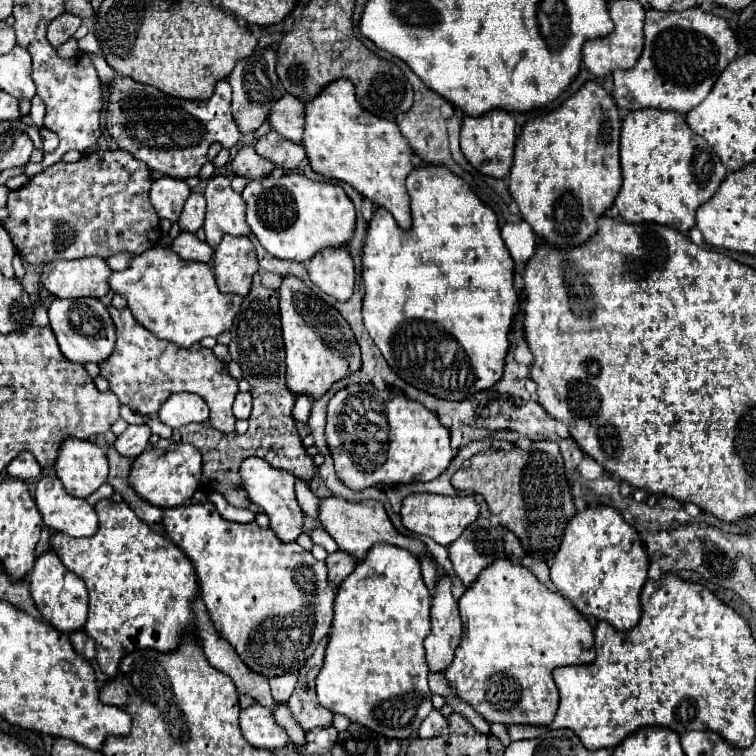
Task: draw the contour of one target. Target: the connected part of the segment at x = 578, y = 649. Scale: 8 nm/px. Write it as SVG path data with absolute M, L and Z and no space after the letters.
M499 559L487 565L477 581L459 599L463 633L453 661L443 677L461 701L469 703L487 723L503 725L551 725L559 707L559 691L553 683L553 669L559 665L591 663L595 657L593 629L589 621L559 593L549 591L527 567Z

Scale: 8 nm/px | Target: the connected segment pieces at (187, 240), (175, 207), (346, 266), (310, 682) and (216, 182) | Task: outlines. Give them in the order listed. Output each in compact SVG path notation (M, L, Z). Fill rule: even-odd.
M181 231L179 237L173 239L171 249L173 249L181 259L193 259L193 261L203 261L203 263L207 263L207 261L213 257L213 249L211 249L205 241L199 241L199 239L195 237L195 233L187 233L187 231Z
M159 177L153 181L149 199L161 219L177 221L183 209L185 199L191 195L191 189L185 181L173 177Z
M325 247L305 263L311 281L327 295L347 301L355 285L355 267L347 247Z
M327 637L319 643L315 653L301 667L297 687L291 695L291 699L287 701L289 709L293 709L293 715L297 717L297 723L305 731L311 731L315 727L331 727L333 725L333 713L329 709L321 707L317 701L317 695L315 695L315 677L321 669L321 661L325 655L325 641L327 641Z
M223 175L209 179L205 189L207 211L203 221L203 231L207 243L215 249L225 233L229 235L249 235L249 225L245 223L245 201L239 193L231 189L231 183Z

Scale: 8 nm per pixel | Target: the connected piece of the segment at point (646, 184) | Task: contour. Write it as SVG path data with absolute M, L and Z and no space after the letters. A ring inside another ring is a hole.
M637 109L623 119L621 175L623 185L615 197L615 207L625 221L653 221L687 233L695 225L697 207L713 197L727 171L709 143L687 127L681 113Z

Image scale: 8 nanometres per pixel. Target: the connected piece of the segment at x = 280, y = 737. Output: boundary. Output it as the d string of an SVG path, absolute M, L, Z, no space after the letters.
M251 705L251 707L243 709L239 723L241 723L243 737L253 747L275 751L275 749L283 749L287 745L289 737L285 737L283 729L277 729L277 723L273 721L273 717L269 717L267 707Z

